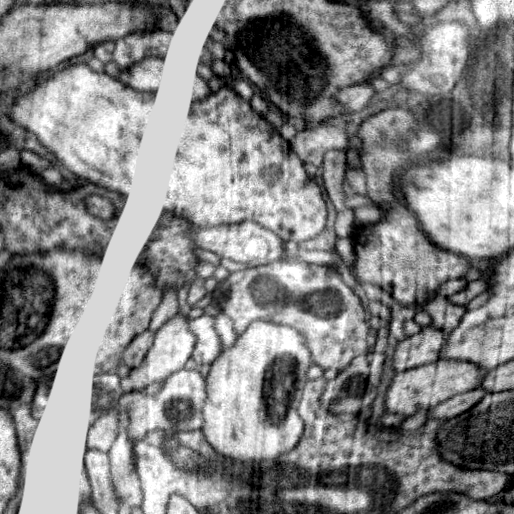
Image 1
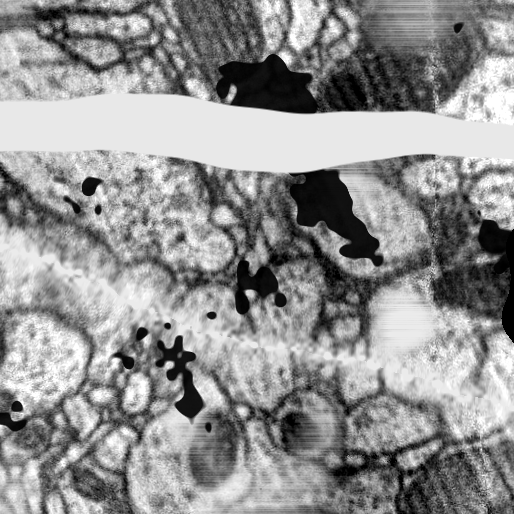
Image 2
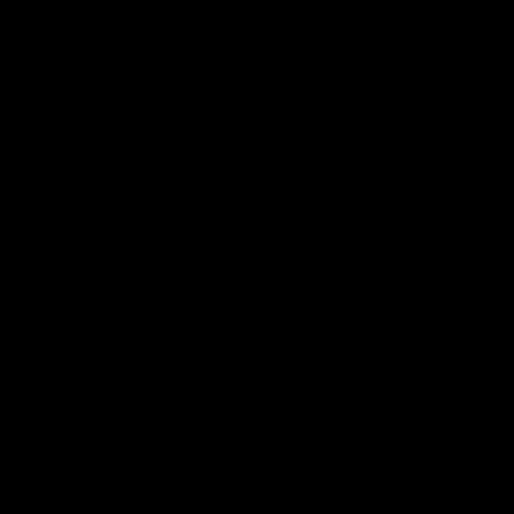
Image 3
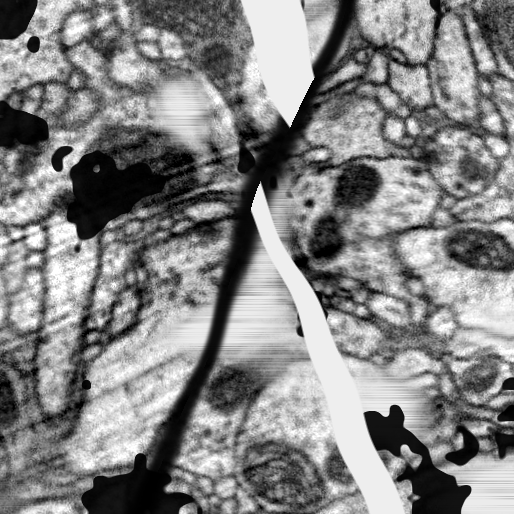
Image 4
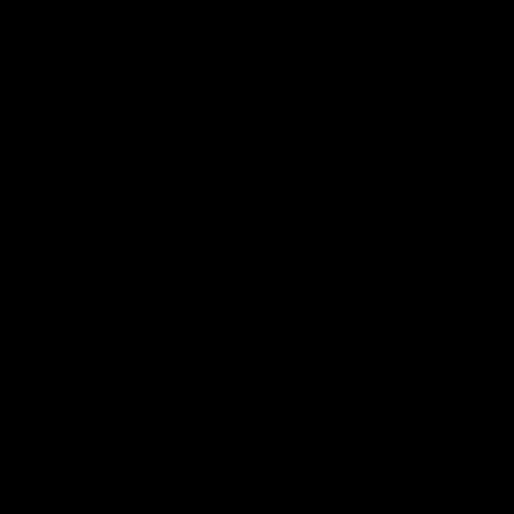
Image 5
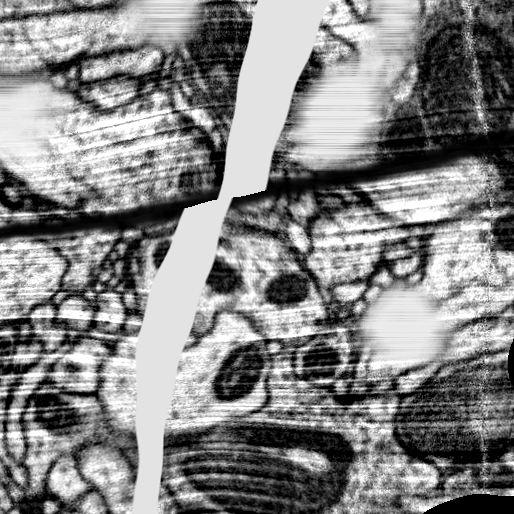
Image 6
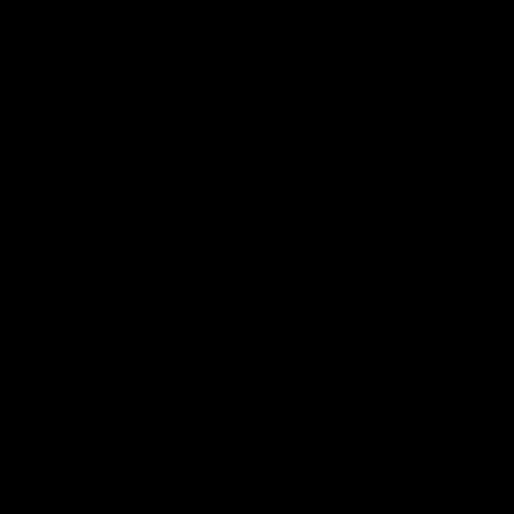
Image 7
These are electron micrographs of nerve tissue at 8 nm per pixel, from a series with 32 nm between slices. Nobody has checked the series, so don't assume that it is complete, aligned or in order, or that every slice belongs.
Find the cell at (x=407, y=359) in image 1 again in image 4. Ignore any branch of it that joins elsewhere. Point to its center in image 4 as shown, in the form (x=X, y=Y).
(x=414, y=85)

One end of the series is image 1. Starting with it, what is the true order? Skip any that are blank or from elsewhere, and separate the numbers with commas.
1, 6, 2, 4

